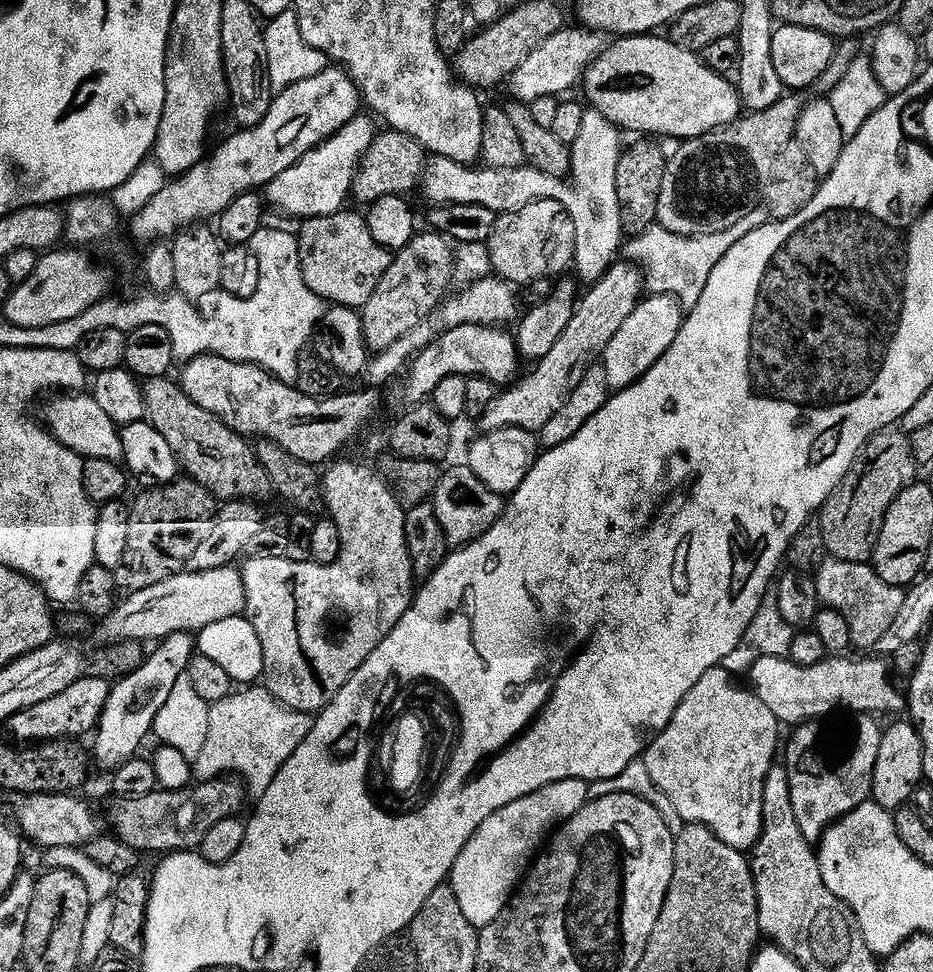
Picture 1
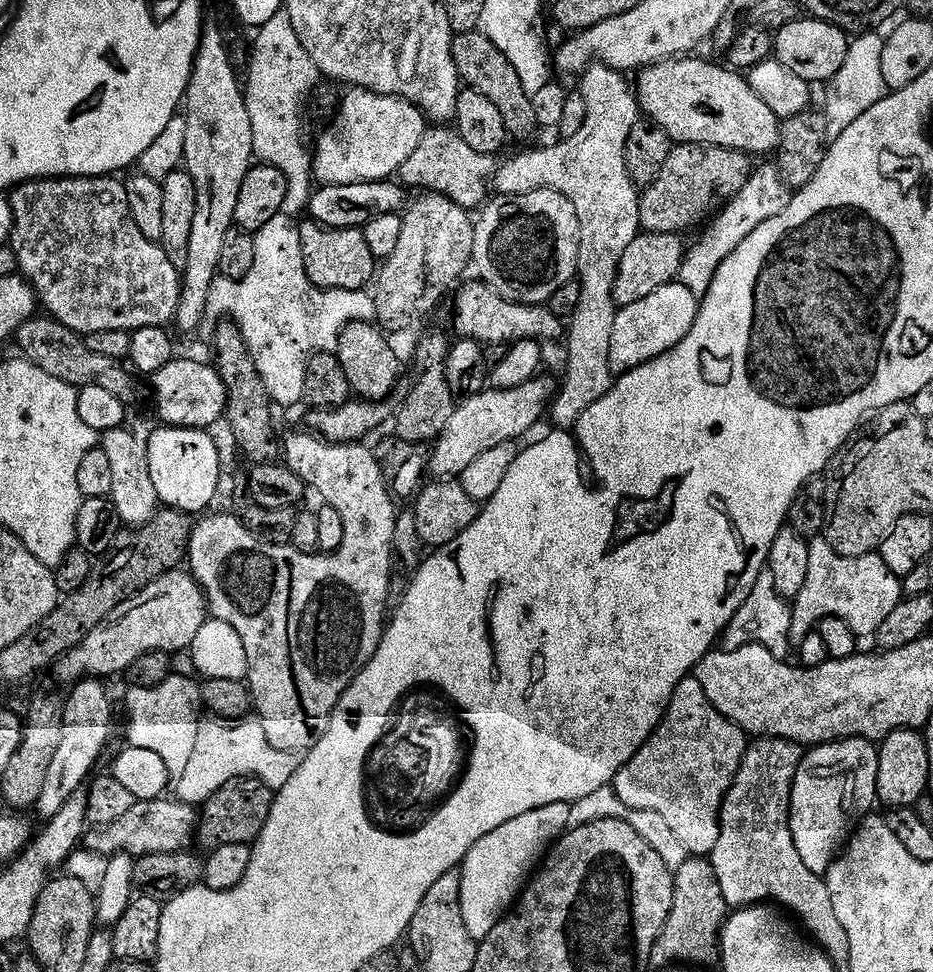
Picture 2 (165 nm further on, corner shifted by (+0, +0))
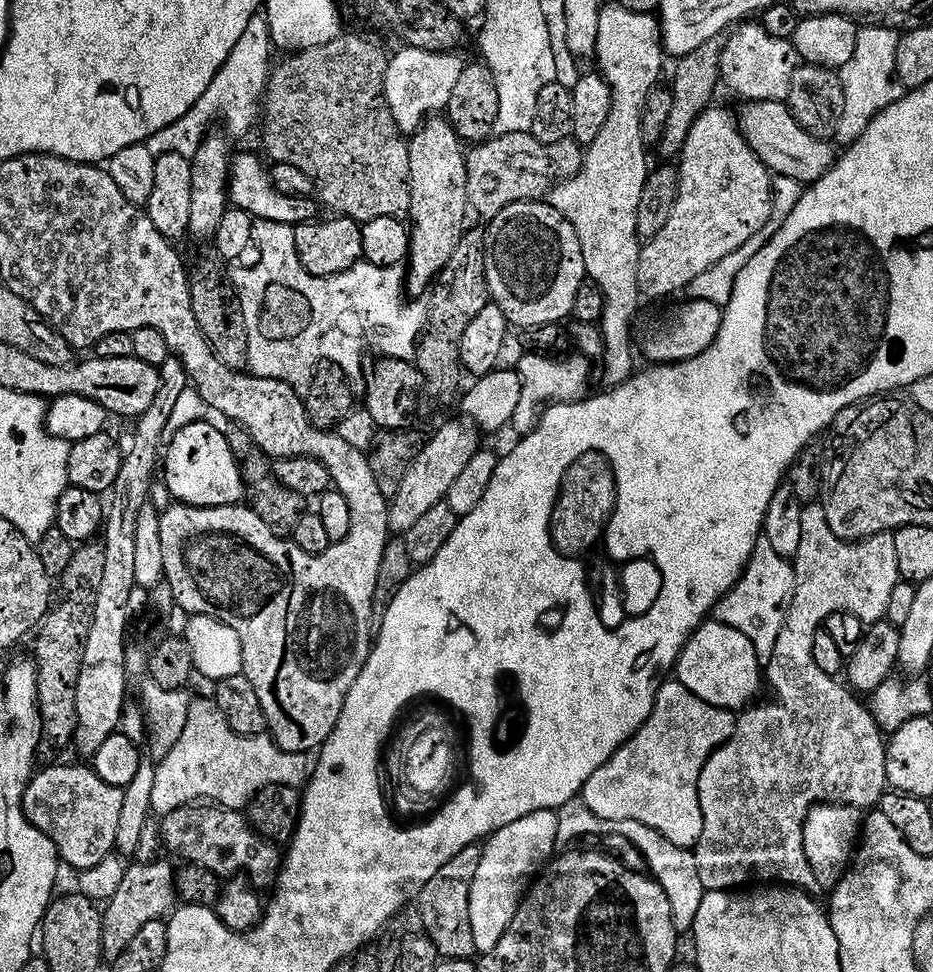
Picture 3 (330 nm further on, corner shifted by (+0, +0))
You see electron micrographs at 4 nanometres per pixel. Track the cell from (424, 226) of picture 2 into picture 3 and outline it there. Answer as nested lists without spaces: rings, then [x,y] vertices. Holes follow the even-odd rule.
[[[442,116],[428,117],[423,126],[411,135],[410,150],[411,210],[409,259],[405,287],[409,297],[425,297],[436,282],[458,242],[468,228],[468,162],[460,136]]]

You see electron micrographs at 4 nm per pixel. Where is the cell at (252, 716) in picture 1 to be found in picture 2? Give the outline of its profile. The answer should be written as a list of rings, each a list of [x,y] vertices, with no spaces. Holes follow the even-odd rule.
[[[204,718],[200,722],[194,754],[187,763],[182,780],[174,784],[174,796],[182,804],[203,806],[223,786],[226,778],[236,778],[241,774],[258,777],[269,788],[278,790],[286,786],[286,782],[290,782],[290,778],[296,773],[297,763],[298,756],[295,751],[273,747],[259,719]]]

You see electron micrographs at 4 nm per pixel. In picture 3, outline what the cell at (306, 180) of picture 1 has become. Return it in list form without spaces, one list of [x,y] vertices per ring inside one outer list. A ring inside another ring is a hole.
[[[401,47],[397,56],[388,62],[384,97],[390,106],[390,114],[401,132],[413,134],[419,131],[428,117],[443,113],[454,94],[454,85],[462,78],[466,60],[451,52],[427,52],[421,48]]]

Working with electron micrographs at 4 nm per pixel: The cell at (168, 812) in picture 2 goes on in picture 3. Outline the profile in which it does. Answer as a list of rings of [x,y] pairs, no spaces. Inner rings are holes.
[[[185,806],[163,817],[159,823],[160,836],[164,839],[165,846],[170,851],[177,852],[182,858],[181,861],[202,866],[221,878],[235,878],[243,874],[260,890],[271,889],[275,885],[282,867],[281,849],[271,840],[265,840],[258,835],[243,811],[219,806]]]

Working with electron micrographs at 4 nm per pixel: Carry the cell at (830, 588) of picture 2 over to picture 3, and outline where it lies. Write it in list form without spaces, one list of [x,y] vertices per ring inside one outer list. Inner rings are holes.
[[[808,502],[802,507],[802,542],[798,545],[798,554],[794,561],[796,569],[796,589],[794,590],[794,602],[786,614],[786,622],[782,626],[782,634],[778,634],[778,642],[774,646],[774,654],[766,662],[766,684],[772,687],[772,692],[777,700],[768,700],[765,704],[753,703],[743,709],[736,716],[736,729],[734,734],[726,743],[717,748],[714,755],[706,762],[706,766],[700,775],[698,782],[698,798],[702,806],[702,838],[696,843],[694,849],[696,861],[698,862],[698,878],[702,878],[702,886],[709,892],[727,892],[739,889],[741,886],[752,886],[757,882],[779,882],[784,886],[800,889],[801,892],[816,894],[821,891],[818,886],[818,878],[814,878],[814,870],[810,870],[810,862],[806,858],[806,846],[804,845],[804,823],[810,814],[810,810],[817,804],[834,804],[847,806],[857,810],[872,810],[879,805],[884,793],[889,791],[888,775],[886,774],[886,754],[888,745],[885,733],[876,724],[867,707],[859,704],[853,693],[847,687],[841,688],[808,688],[808,672],[814,662],[814,634],[821,631],[823,622],[830,618],[835,612],[849,612],[858,619],[864,621],[865,625],[874,624],[885,619],[890,594],[901,581],[898,570],[898,554],[894,550],[894,535],[883,532],[877,536],[871,536],[868,540],[853,542],[851,540],[840,540],[830,530],[830,522],[826,522],[826,510],[823,503]]]

